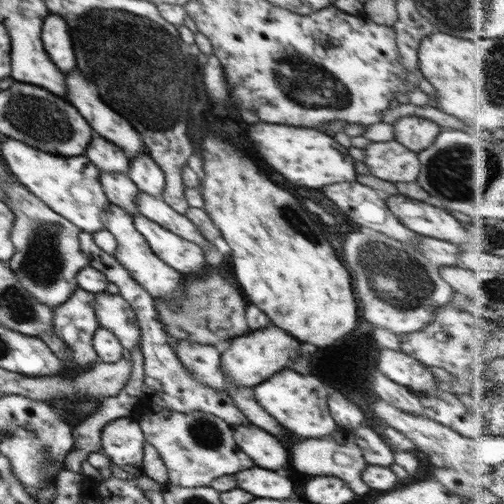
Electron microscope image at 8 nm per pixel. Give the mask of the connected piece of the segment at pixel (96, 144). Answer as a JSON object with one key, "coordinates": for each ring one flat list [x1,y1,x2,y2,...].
{"coordinates":[[94,132,88,143,85,155,100,171,126,174,130,158,119,146]]}

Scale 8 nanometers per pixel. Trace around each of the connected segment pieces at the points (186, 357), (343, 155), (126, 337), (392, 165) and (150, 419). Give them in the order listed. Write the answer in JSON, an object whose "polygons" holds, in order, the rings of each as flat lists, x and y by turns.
{"polygons":[[[189,339,176,341,174,350,184,366,207,387,222,391,227,380,221,371,221,352,214,345,196,344]],[[258,122,248,128,248,138,254,144,256,154,278,174,282,174,288,182,306,188,322,188,332,182,356,180,354,160,334,138,312,130,312,128,294,128,284,124,266,124]],[[107,290,96,293,94,312,99,326,113,332,123,348,131,352,136,345,140,346,141,330,136,313,119,293]],[[370,142,364,150,364,164,370,174,388,182,414,182,420,174,417,152,407,146,392,142]],[[153,407,131,414,144,434,145,441,160,454,167,468,168,483,182,488,210,487,212,480,224,474,236,474,252,468,254,462,238,448,232,436,232,426,222,418,202,411,189,413,168,411]]]}

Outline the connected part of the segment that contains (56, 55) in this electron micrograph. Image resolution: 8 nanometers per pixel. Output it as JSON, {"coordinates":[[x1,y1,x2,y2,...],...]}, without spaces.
{"coordinates":[[50,14,44,19,42,42,52,62,62,72,70,72,76,66,68,23,64,24,64,19,60,15]]}

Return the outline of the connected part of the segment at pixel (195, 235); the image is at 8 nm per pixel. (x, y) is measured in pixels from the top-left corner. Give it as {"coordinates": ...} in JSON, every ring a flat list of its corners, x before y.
{"coordinates":[[139,190,136,204,141,216,162,225,170,232,190,242,196,243,202,249,210,246,197,227,185,215,178,214,171,206,168,206,162,198]]}

